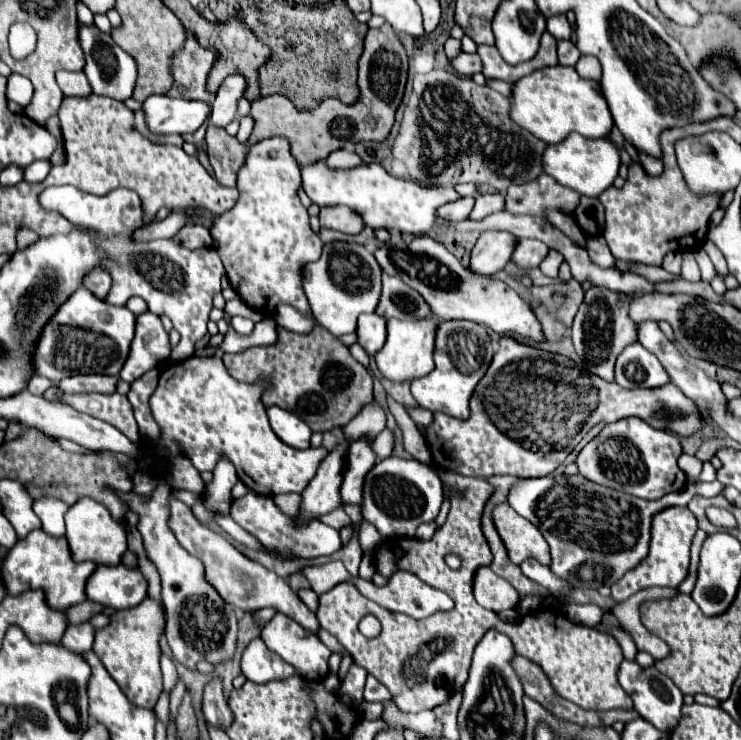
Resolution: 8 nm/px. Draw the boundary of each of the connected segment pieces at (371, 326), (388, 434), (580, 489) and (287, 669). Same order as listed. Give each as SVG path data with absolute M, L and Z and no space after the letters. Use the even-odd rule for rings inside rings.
M364 313L358 317L358 343L374 355L386 343L386 319L376 313Z
M382 431L376 439L374 439L374 443L372 443L372 449L376 451L376 455L378 455L378 459L384 459L384 457L388 457L390 453L392 453L392 449L394 449L394 433L392 431Z
M554 475L540 479L522 479L508 491L508 505L530 523L534 523L552 551L550 569L574 583L574 587L614 585L626 571L634 569L650 547L652 517L668 507L686 507L694 495L710 498L719 495L724 485L717 480L687 485L682 491L668 493L656 501L632 497L628 493L596 485L578 475Z
M254 639L242 653L242 673L254 683L268 683L272 679L286 679L296 671L272 653L262 639Z

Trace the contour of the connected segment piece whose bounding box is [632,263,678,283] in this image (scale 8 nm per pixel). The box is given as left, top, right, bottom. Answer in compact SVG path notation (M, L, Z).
M632 263L632 269L636 275L642 275L642 277L648 277L650 283L658 283L658 281L674 281L678 279L678 275L672 275L668 271L664 271L662 267L648 267L648 265L638 265L638 263Z

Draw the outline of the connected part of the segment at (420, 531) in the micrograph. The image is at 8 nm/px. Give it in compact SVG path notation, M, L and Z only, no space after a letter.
M435 522L423 523L417 528L415 537L424 541L429 540L437 529L438 525Z

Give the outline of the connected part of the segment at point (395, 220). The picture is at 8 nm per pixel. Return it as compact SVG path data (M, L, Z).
M318 161L316 165L302 167L302 187L306 189L306 195L316 203L318 207L328 205L346 205L358 215L362 215L366 227L394 227L404 233L422 235L428 233L436 219L436 209L444 203L456 201L462 195L456 193L454 187L412 187L412 181L396 179L392 177L380 163L360 165L350 171L334 171L328 169L324 161Z

